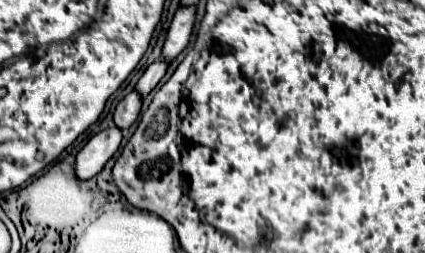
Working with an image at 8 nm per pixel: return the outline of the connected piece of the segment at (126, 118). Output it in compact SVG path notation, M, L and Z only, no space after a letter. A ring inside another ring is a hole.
M131 91L115 109L115 125L119 129L127 129L131 127L137 117L139 117L139 111L141 111L141 105L143 105L143 97L139 91Z

